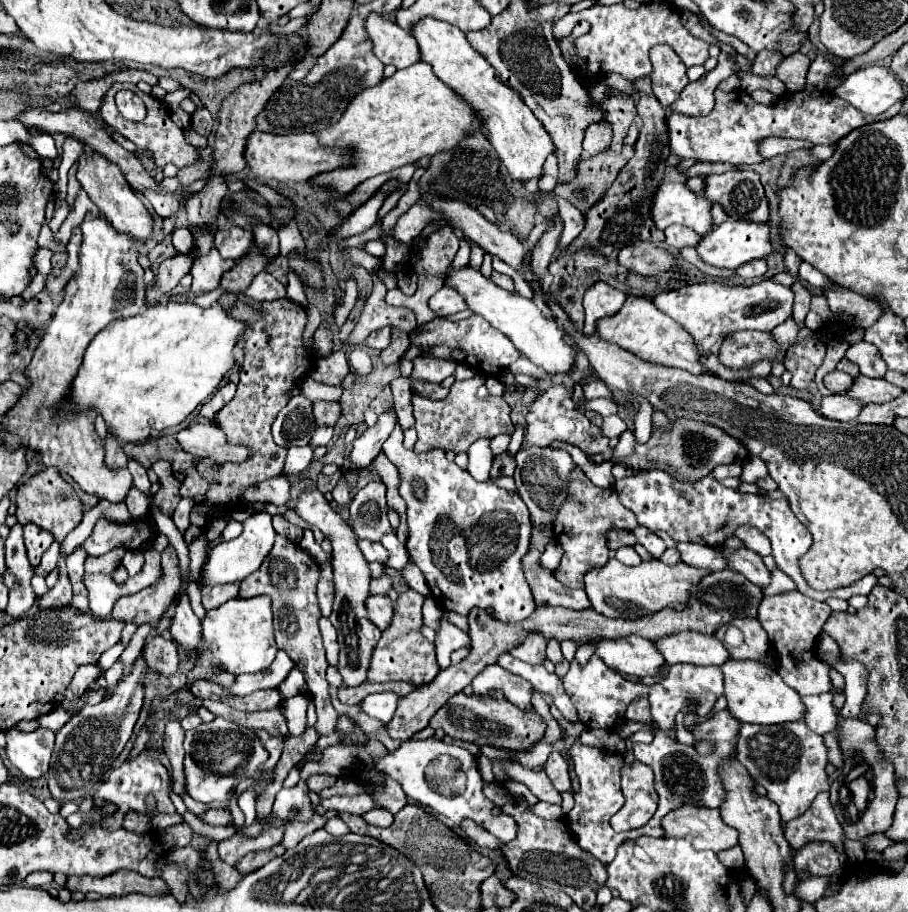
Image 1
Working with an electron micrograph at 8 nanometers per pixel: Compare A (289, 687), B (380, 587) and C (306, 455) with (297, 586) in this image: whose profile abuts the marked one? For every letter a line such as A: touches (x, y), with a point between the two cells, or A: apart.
A: touches (303, 673)
B: apart
C: apart

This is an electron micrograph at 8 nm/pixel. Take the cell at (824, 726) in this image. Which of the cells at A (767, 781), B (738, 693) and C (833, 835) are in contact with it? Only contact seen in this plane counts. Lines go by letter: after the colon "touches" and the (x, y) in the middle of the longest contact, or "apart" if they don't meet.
A: touches (810, 728)
B: touches (804, 707)
C: apart

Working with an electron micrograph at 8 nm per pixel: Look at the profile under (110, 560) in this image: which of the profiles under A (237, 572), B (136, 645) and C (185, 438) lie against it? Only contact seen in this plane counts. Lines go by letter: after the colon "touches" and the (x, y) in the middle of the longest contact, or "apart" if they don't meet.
A: apart
B: apart
C: apart

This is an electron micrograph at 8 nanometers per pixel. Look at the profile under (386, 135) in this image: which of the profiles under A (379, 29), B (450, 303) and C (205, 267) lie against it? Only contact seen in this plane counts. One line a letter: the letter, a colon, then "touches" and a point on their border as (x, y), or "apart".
A: touches (409, 65)
B: apart
C: apart

